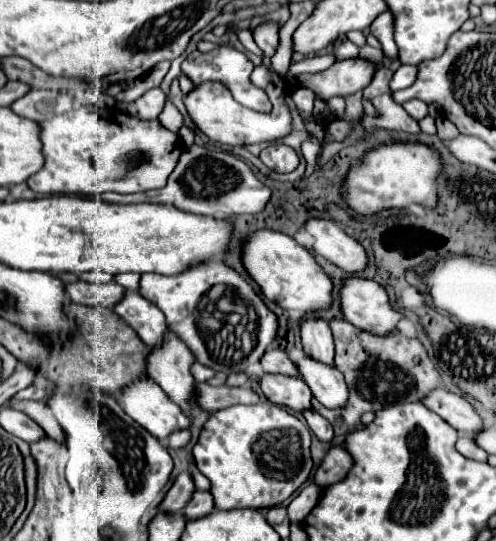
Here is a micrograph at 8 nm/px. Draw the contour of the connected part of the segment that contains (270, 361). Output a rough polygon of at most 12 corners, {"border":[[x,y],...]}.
{"border":[[269,349],[261,365],[265,373],[299,377],[285,351]]}

